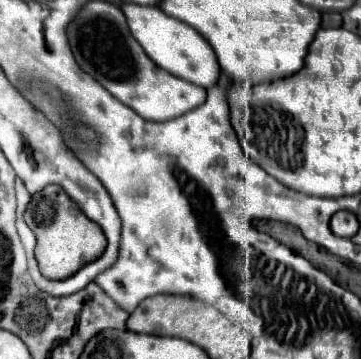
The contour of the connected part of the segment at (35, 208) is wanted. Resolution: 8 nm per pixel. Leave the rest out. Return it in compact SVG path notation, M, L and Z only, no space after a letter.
M52 184L32 194L32 200L24 212L24 220L36 234L34 256L42 276L48 280L66 280L74 276L82 266L94 262L106 250L106 236L100 226L88 220L60 186Z

